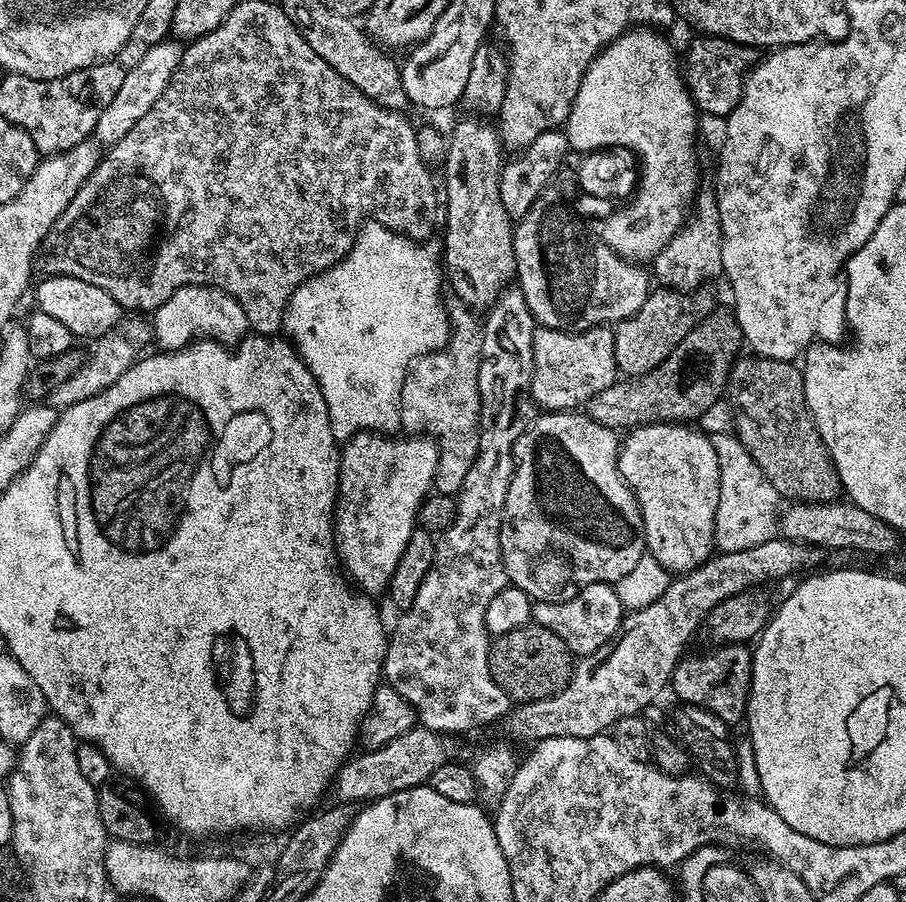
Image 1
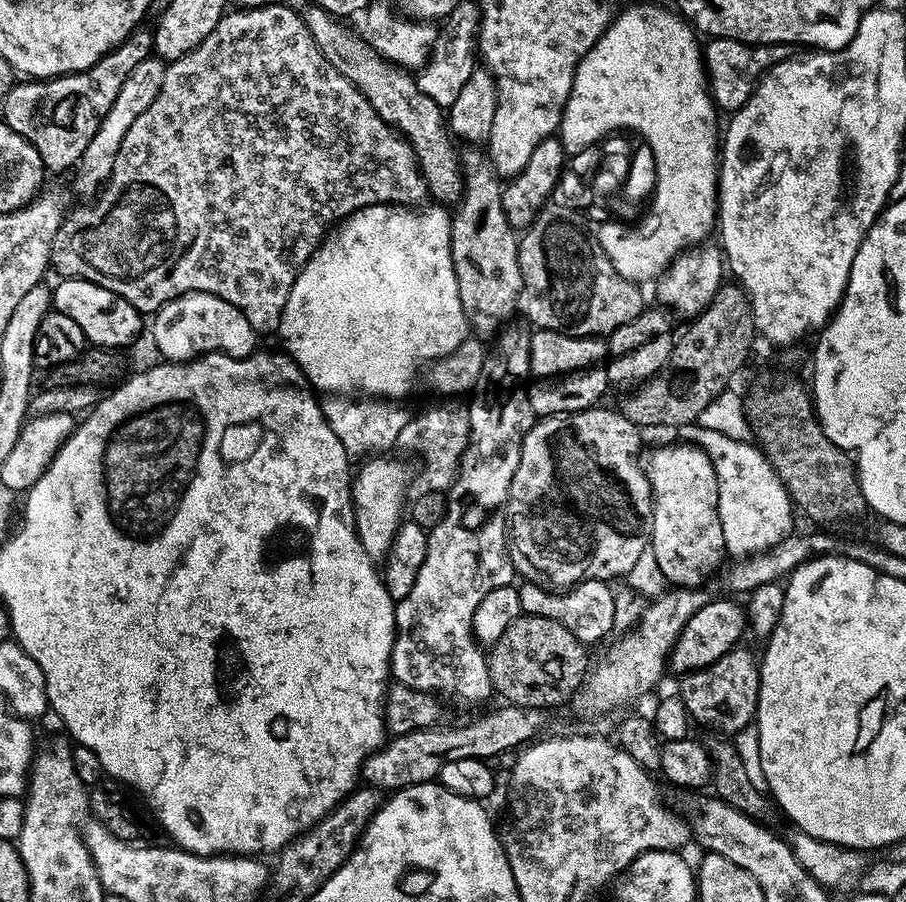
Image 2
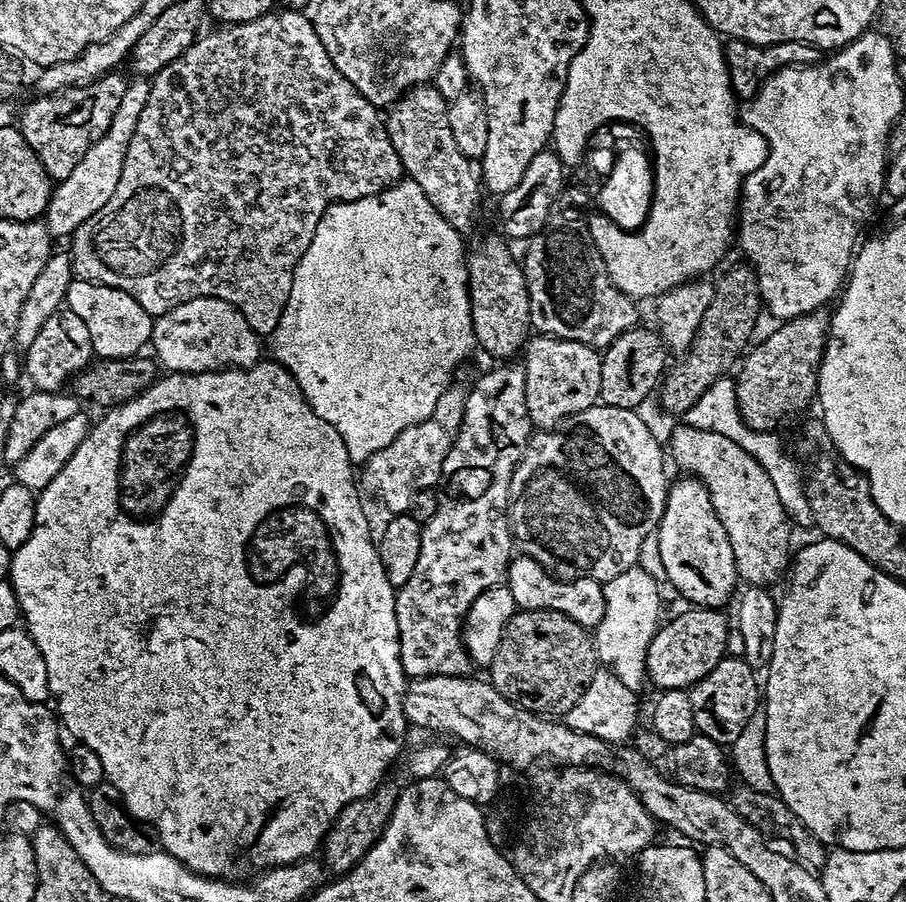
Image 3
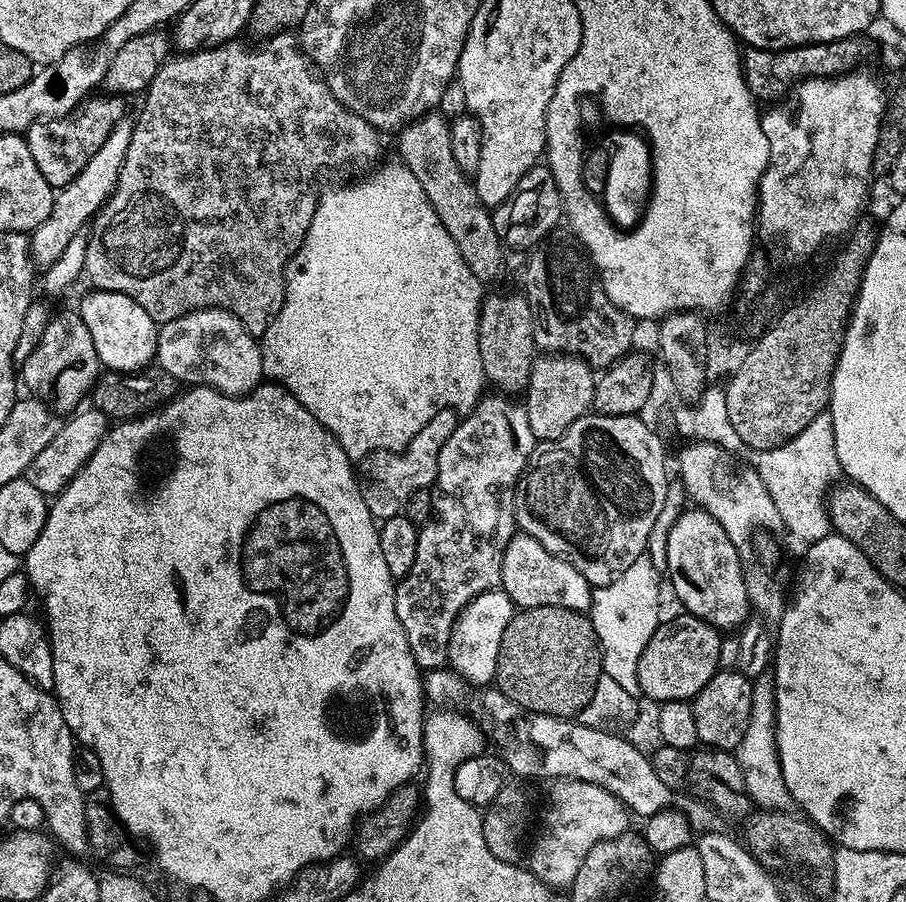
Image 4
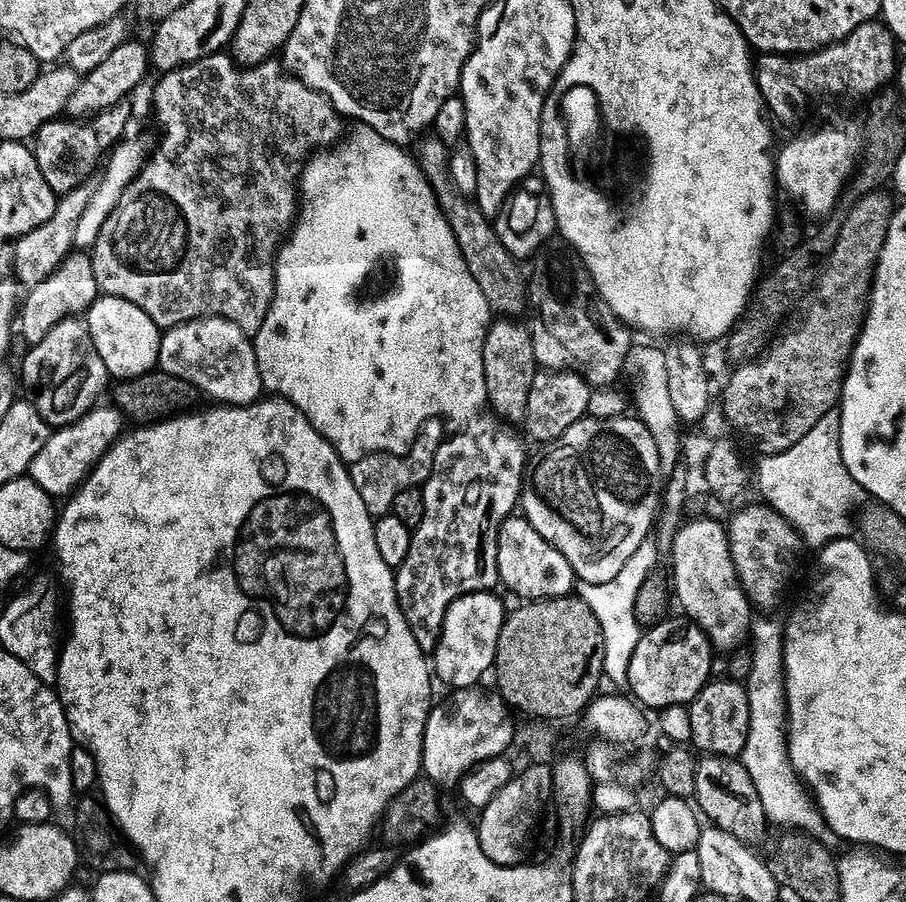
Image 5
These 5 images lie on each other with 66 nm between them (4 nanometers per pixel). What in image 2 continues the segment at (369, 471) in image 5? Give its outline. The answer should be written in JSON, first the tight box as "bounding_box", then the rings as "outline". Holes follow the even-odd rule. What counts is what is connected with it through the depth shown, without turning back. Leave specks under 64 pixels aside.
{"bounding_box":[396,404,470,493],"outline":[[[432,404],[421,416],[413,415],[408,425],[397,436],[396,444],[408,452],[417,452],[424,456],[424,473],[415,477],[414,488],[417,493],[447,493],[456,480],[456,471],[460,468],[460,459],[468,445],[470,422],[468,410],[461,404]]]}

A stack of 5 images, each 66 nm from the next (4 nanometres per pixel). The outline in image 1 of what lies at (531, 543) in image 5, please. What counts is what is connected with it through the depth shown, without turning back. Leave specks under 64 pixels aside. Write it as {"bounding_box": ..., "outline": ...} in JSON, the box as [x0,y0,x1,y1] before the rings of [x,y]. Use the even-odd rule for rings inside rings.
{"bounding_box":[532,584,626,658],"outline":[[[587,584],[578,595],[560,603],[536,602],[532,606],[532,620],[546,630],[558,634],[562,642],[572,651],[573,657],[583,658],[598,651],[608,643],[620,629],[620,622],[626,615],[626,609],[619,600],[619,594],[610,584]]]}

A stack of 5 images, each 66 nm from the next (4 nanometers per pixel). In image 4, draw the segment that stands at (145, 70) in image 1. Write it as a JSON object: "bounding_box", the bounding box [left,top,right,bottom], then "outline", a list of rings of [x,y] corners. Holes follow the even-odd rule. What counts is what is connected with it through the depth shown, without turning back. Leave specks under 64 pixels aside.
{"bounding_box":[30,119,133,269],"outline":[[[131,119],[120,120],[118,126],[114,126],[114,130],[110,130],[110,138],[106,138],[106,142],[102,142],[102,146],[98,146],[94,158],[90,158],[90,162],[86,162],[86,166],[82,166],[82,172],[78,174],[78,178],[74,178],[74,182],[70,182],[65,188],[61,188],[55,193],[50,218],[46,218],[46,222],[42,222],[42,226],[38,226],[30,234],[30,255],[33,265],[39,266],[41,269],[50,267],[62,254],[62,250],[69,245],[72,237],[85,231],[86,225],[92,217],[104,207],[109,196],[115,193],[116,183],[132,141],[133,127]]]}

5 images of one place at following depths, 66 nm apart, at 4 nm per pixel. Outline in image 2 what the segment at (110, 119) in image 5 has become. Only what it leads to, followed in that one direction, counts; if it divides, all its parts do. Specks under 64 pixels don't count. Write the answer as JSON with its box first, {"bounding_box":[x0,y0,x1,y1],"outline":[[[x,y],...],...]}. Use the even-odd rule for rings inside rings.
{"bounding_box":[2,30,151,173],"outline":[[[137,30],[119,48],[113,48],[107,56],[102,57],[93,68],[86,72],[74,72],[67,76],[51,78],[36,78],[31,82],[24,82],[28,84],[17,82],[12,85],[10,94],[6,94],[6,98],[2,101],[3,123],[8,124],[10,130],[18,130],[18,134],[22,134],[26,138],[26,142],[30,142],[30,146],[34,146],[34,150],[38,150],[44,167],[49,173],[62,172],[66,168],[73,169],[79,165],[86,146],[90,146],[90,138],[94,138],[100,120],[106,118],[110,106],[114,106],[114,98],[118,98],[118,90],[122,90],[122,82],[126,82],[130,70],[134,70],[134,66],[138,66],[138,62],[149,59],[151,52],[151,31]]]}

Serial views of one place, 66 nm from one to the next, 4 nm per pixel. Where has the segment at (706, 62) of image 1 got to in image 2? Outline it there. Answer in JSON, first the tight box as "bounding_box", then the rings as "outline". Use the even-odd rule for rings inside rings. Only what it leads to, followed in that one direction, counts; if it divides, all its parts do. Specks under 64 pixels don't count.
{"bounding_box":[702,36,794,114],"outline":[[[721,36],[709,39],[707,43],[702,48],[702,59],[704,71],[708,73],[708,91],[717,109],[724,111],[725,108],[728,114],[739,110],[752,97],[753,90],[765,72],[778,62],[789,59],[794,52],[790,44],[747,44]]]}

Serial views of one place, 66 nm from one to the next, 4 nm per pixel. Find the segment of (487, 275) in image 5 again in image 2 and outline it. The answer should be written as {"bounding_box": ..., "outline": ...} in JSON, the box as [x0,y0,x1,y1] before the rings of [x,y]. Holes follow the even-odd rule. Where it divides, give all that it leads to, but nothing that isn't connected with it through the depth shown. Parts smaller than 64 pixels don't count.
{"bounding_box":[302,2,464,206],"outline":[[[312,2],[308,9],[303,9],[302,15],[304,24],[310,30],[318,50],[322,50],[322,54],[330,62],[330,66],[334,66],[334,70],[338,70],[338,74],[342,74],[349,82],[354,84],[370,102],[370,106],[374,106],[376,113],[408,141],[408,145],[416,154],[416,164],[420,167],[420,172],[424,175],[424,180],[428,184],[429,197],[433,201],[435,199],[440,200],[436,202],[444,206],[455,205],[459,201],[460,195],[464,193],[464,173],[458,148],[456,152],[455,146],[452,145],[454,140],[446,123],[445,109],[440,108],[438,102],[434,102],[434,98],[422,94],[422,90],[416,85],[411,71],[400,69],[397,64],[391,64],[387,58],[379,56],[374,49],[368,46],[367,40],[357,29],[355,32],[354,29],[347,28],[344,25],[347,23],[338,22],[337,17],[325,8],[320,7],[319,3]]]}

